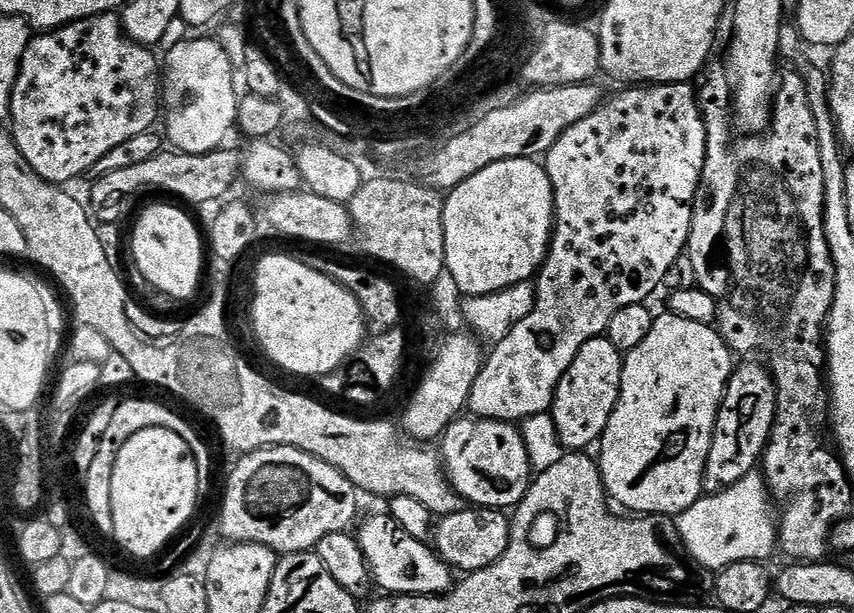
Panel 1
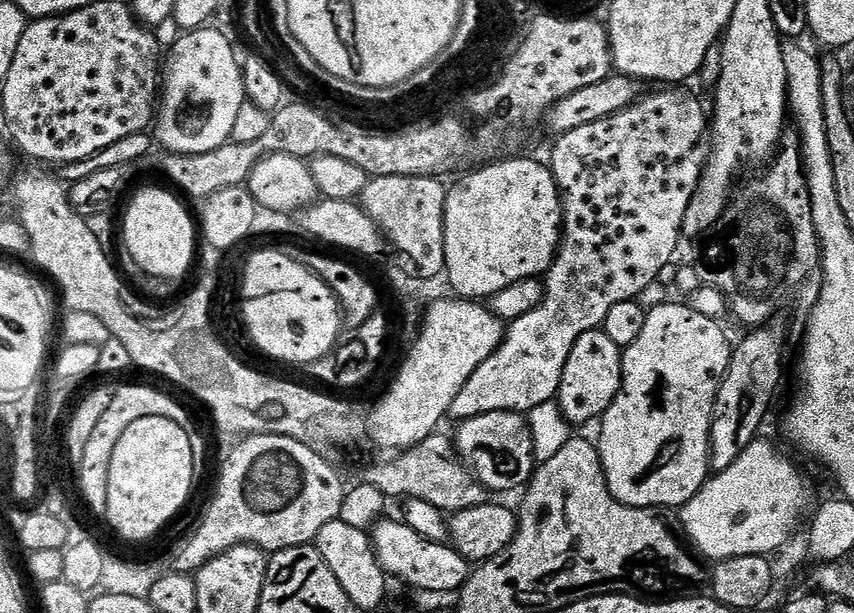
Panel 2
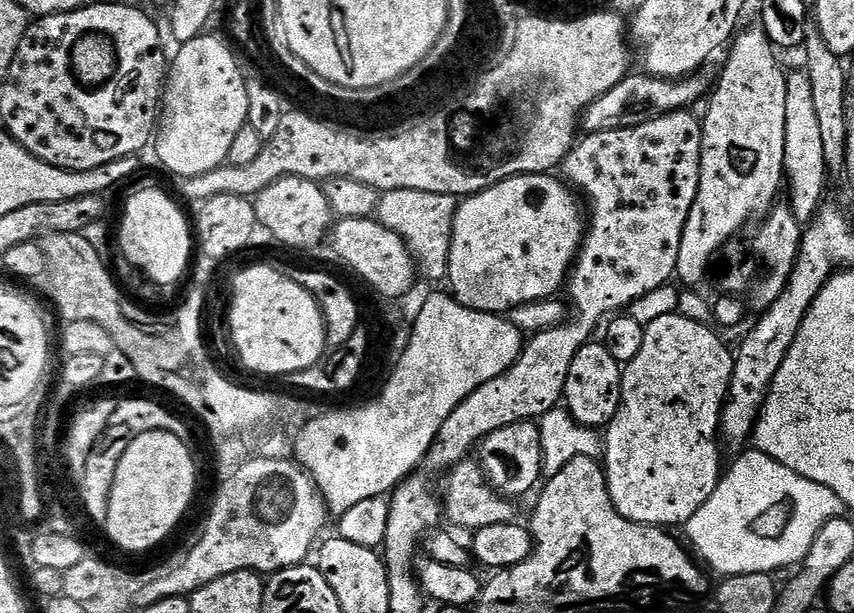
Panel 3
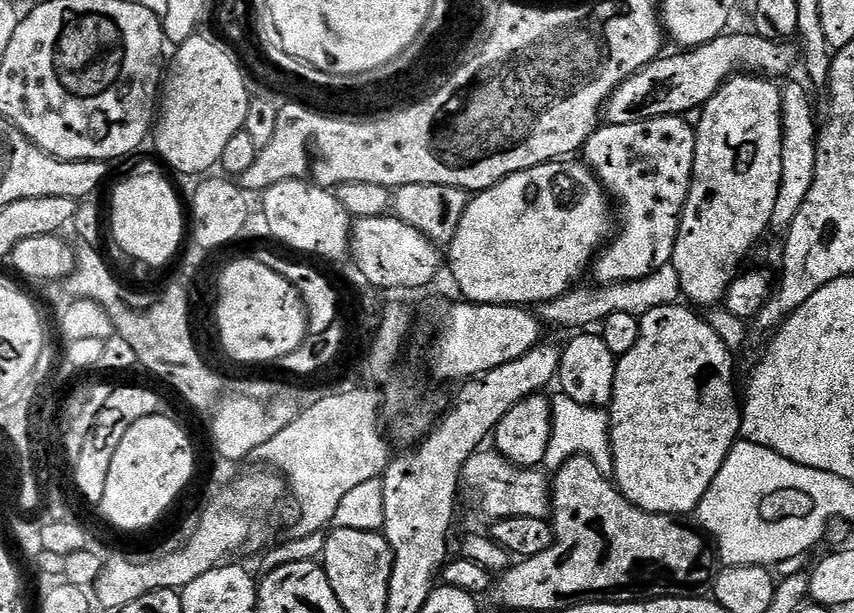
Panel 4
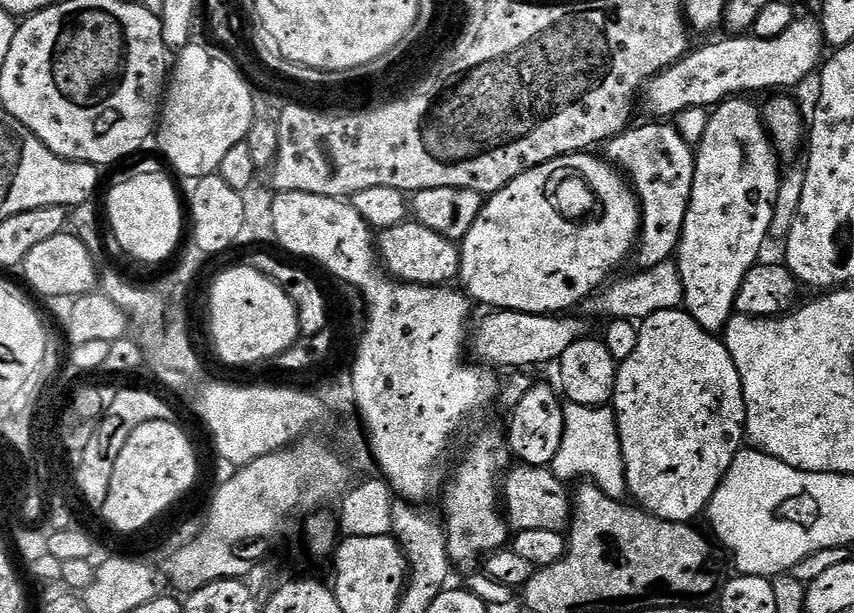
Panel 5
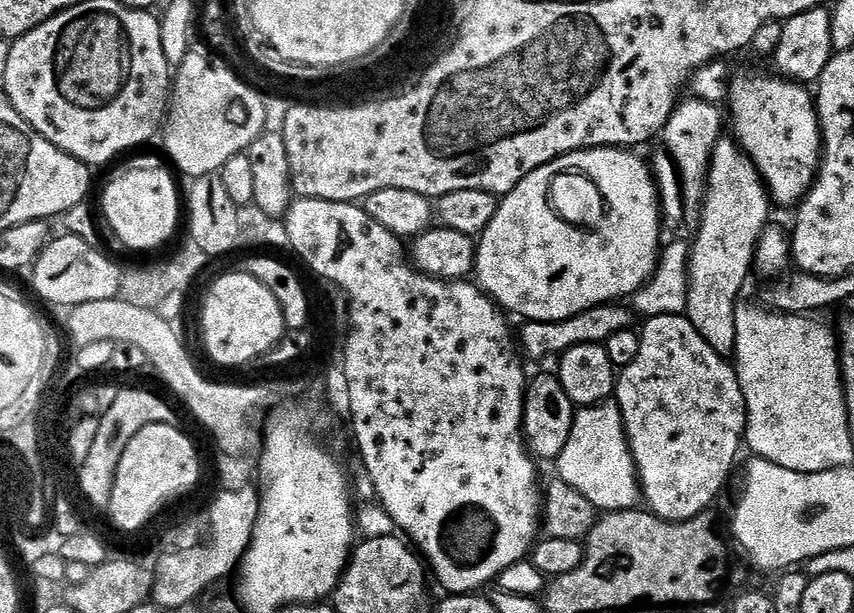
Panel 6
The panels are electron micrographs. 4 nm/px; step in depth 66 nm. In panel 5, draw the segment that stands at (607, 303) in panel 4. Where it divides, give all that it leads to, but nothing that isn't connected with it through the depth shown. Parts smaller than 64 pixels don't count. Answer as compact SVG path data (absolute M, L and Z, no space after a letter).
M675 259L666 262L658 262L658 266L636 270L633 276L625 280L615 279L612 283L593 292L585 298L582 312L585 317L608 316L609 321L631 320L642 322L647 316L658 316L662 310L680 308L684 302L684 291L682 290L682 278L676 265Z

